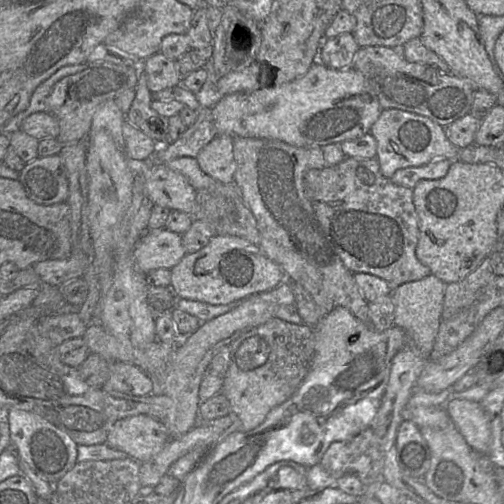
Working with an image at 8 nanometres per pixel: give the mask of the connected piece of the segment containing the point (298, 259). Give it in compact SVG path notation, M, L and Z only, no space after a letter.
M233 137L233 156L236 162L234 182L256 219L259 247L264 255L283 269L286 279L301 284L327 313L335 307L345 307L369 323L369 302L361 294L354 273L336 253L305 193L305 174L311 169L326 167L321 147L293 146L266 138Z

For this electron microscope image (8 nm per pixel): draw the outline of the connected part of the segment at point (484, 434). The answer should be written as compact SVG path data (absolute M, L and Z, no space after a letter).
M451 399L445 409L469 446L487 455L491 441L490 418L480 402Z

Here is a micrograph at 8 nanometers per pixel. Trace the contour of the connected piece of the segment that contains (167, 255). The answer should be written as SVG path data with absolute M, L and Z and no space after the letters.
M167 228L146 231L139 238L133 252L137 268L146 275L156 269L171 269L185 255L181 235Z

